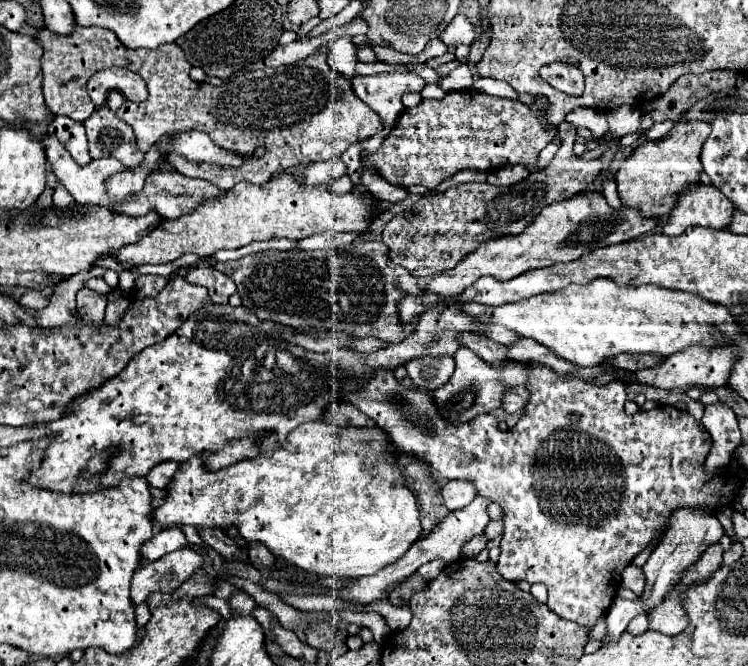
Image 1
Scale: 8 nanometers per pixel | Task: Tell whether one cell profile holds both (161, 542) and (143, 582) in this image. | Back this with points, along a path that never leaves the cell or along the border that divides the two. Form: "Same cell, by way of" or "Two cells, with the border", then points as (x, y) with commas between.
Two cells, with the border (140, 566), (147, 566), (152, 562), (156, 562), (156, 560), (162, 559), (162, 556), (175, 552), (176, 550), (186, 548), (186, 546), (189, 545)

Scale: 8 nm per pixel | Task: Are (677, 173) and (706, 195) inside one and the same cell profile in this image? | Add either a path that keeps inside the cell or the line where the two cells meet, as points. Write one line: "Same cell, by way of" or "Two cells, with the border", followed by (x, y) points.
Two cells, with the border (664, 221), (675, 208), (679, 197), (684, 192), (687, 192), (687, 189), (693, 187), (693, 185), (701, 183)

